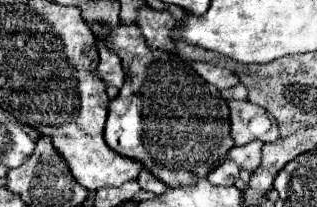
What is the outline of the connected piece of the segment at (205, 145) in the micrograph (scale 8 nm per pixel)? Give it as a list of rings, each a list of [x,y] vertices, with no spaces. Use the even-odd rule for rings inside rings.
[[[90,24],[92,32],[122,58],[126,82],[120,88],[118,96],[110,100],[108,104],[108,120],[106,120],[106,144],[128,158],[134,158],[144,164],[154,176],[158,176],[162,182],[172,184],[172,188],[190,184],[196,176],[206,176],[214,164],[218,164],[228,150],[234,146],[230,140],[230,118],[228,118],[228,104],[220,96],[220,90],[202,80],[202,76],[196,74],[190,62],[180,58],[174,52],[166,50],[154,50],[146,44],[142,32],[138,32],[136,24],[124,24],[108,26],[108,24]]]

